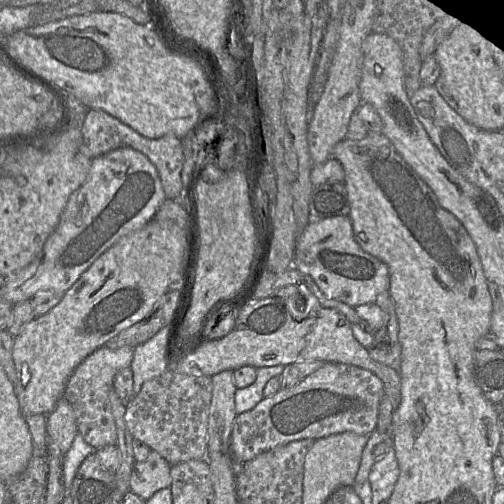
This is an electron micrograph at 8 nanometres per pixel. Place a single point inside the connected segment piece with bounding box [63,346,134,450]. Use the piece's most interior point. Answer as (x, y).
(87, 390)

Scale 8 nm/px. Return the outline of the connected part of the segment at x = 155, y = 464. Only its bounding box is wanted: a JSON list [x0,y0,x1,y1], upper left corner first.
[129,450,171,501]

